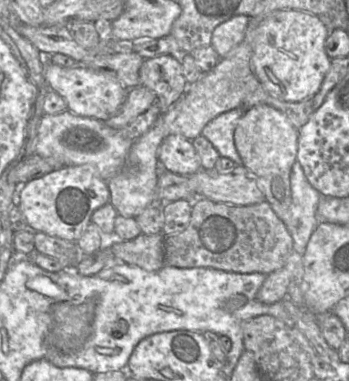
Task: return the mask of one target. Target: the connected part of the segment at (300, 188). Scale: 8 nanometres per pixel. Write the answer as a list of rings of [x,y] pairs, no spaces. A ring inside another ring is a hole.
[[[297,161],[292,166],[290,185],[292,196],[291,214],[289,215],[289,223],[285,225],[293,239],[293,251],[303,255],[312,233],[320,222],[317,215],[317,206],[321,194],[309,183],[302,166]]]

